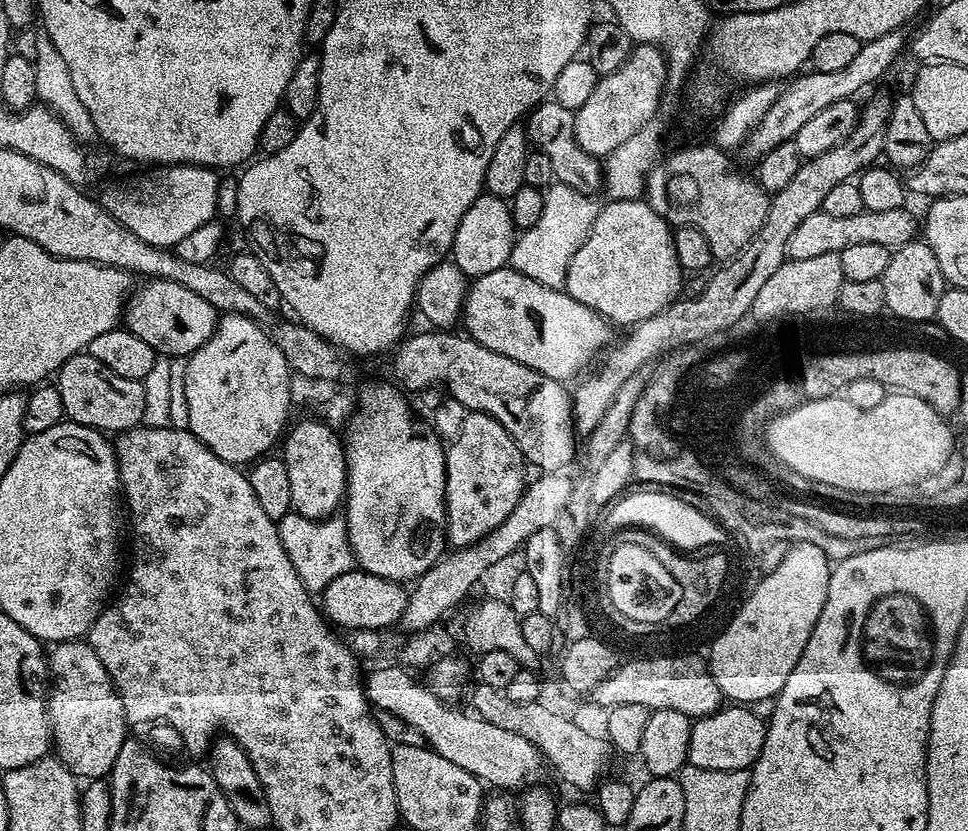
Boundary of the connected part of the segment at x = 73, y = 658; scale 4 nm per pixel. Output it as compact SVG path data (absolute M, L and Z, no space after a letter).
M83 639L64 640L51 645L46 659L50 677L50 687L46 692L48 722L52 726L55 755L77 778L90 781L107 777L114 766L114 758L118 758L118 750L122 750L124 741L130 736L130 725L122 710L120 693L106 674L106 666L98 662L98 654L94 654L94 650Z

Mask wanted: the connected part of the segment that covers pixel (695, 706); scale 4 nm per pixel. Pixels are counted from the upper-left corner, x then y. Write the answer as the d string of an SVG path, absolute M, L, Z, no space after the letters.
M692 659L656 660L655 663L631 663L628 668L619 667L605 680L598 682L590 696L604 710L626 702L638 702L638 706L653 710L678 710L678 714L693 718L708 716L722 704L722 693L712 673L705 671L697 660Z

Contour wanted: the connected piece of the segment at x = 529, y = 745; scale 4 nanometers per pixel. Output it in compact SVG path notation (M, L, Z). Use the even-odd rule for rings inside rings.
M395 667L376 668L372 673L367 673L364 693L373 709L389 711L410 727L417 728L425 735L430 747L442 754L442 758L454 762L454 766L462 766L462 770L474 774L485 785L493 784L493 789L524 790L539 781L536 779L540 771L546 768L546 760L534 742L526 742L522 734L514 734L514 730L502 730L502 726L494 726L494 722L486 722L471 711L463 712L456 708L460 706L455 703L439 700L427 683L420 681L419 684L412 680L411 671Z

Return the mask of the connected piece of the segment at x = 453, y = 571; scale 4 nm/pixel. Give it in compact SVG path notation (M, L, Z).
M541 473L525 487L514 510L500 527L496 527L479 542L470 547L453 549L440 557L423 575L416 578L409 591L406 610L400 621L409 633L435 627L448 610L456 607L473 588L474 584L492 567L516 553L523 547L531 534L551 528L558 516L569 509L570 484L567 473Z

